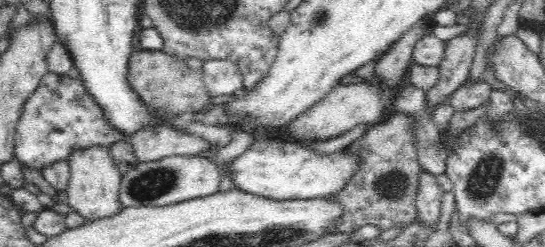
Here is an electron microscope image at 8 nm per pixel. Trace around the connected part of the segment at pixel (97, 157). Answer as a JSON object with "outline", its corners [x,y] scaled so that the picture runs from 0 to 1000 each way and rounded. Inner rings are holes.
{"outline":[[[172,591],[136,607],[123,644],[128,717],[121,773],[130,854],[143,858],[156,895],[172,895],[206,879],[229,838],[217,798],[224,704],[204,640],[200,595]]]}

